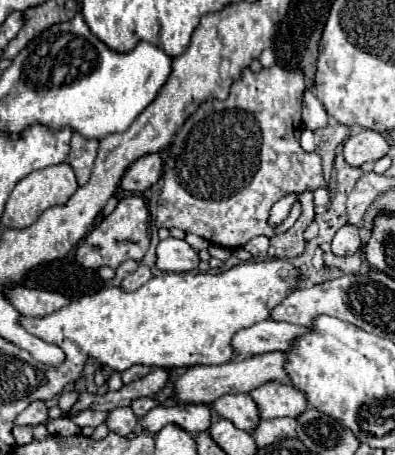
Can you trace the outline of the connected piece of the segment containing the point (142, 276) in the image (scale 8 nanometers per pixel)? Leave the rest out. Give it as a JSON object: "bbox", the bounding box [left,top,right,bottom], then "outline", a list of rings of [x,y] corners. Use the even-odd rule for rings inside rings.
{"bbox":[120,264,152,292],"outline":[[[140,264],[136,272],[128,274],[128,276],[122,280],[120,288],[122,288],[124,292],[132,292],[132,290],[138,290],[140,286],[144,286],[144,284],[146,284],[150,278],[152,278],[150,268],[148,268],[148,266],[144,266],[144,264]]]}

